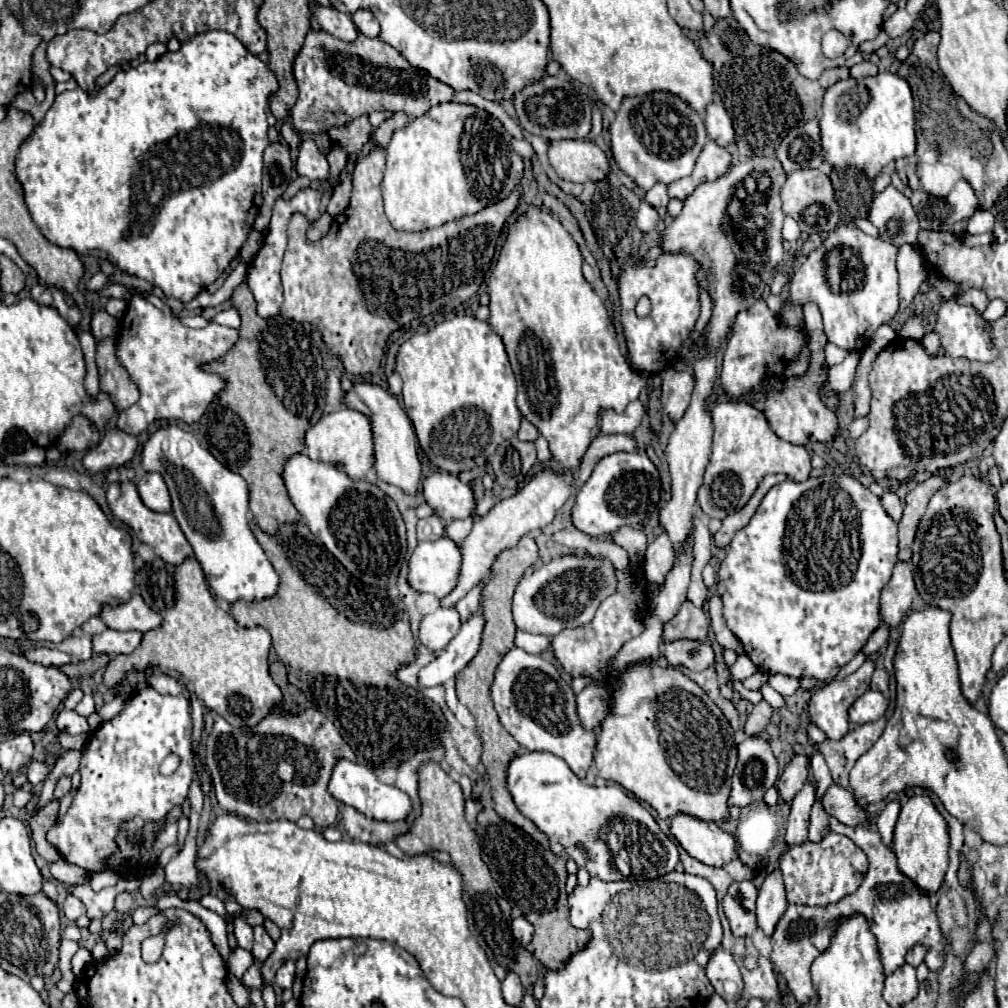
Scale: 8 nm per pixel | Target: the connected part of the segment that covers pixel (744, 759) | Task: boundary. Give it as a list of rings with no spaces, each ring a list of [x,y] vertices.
[[[762,734],[748,736],[738,744],[738,764],[732,776],[732,794],[728,804],[744,808],[752,802],[760,802],[776,778],[778,760],[770,742]]]

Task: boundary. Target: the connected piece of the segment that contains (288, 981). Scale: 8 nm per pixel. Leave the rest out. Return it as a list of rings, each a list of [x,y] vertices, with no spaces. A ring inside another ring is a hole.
[[[288,960],[288,962],[284,962],[284,966],[280,966],[280,970],[276,972],[274,984],[278,984],[282,990],[292,988],[292,984],[294,984],[294,974],[296,974],[296,962],[294,962],[294,960]]]

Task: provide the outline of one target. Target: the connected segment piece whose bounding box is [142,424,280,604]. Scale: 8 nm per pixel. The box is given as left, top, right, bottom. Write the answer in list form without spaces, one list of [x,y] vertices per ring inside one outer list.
[[[170,424],[168,428],[160,428],[148,438],[148,442],[144,444],[144,450],[142,450],[142,466],[148,472],[162,474],[162,478],[170,490],[170,496],[172,496],[172,514],[178,520],[186,540],[190,542],[198,562],[202,564],[206,580],[210,578],[208,586],[216,598],[220,598],[228,604],[234,604],[240,600],[260,602],[260,600],[266,600],[268,596],[276,596],[280,578],[252,532],[252,526],[250,526],[252,514],[250,514],[250,506],[248,506],[250,492],[248,492],[248,486],[242,476],[230,472],[220,462],[216,462],[216,458],[212,458],[212,454],[208,454],[208,450],[204,450],[198,444],[198,440],[192,432],[186,432],[186,430],[178,428],[176,424]]]

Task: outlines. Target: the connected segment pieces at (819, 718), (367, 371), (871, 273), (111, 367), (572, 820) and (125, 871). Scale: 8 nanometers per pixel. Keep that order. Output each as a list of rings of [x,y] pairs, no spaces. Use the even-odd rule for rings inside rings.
[[[866,660],[854,674],[844,680],[832,680],[818,688],[808,704],[812,722],[832,740],[848,732],[848,708],[856,698],[870,690],[874,662]]]
[[[378,148],[356,164],[352,174],[354,188],[350,206],[346,208],[342,222],[338,222],[338,216],[334,218],[330,232],[322,240],[307,242],[307,218],[299,213],[292,214],[288,222],[288,250],[284,254],[280,273],[284,294],[282,316],[296,322],[310,322],[312,326],[316,326],[322,334],[328,356],[338,358],[348,374],[360,378],[378,372],[386,352],[388,336],[392,336],[406,322],[438,312],[452,312],[454,302],[462,304],[478,292],[486,272],[490,270],[498,240],[504,234],[506,220],[520,206],[522,198],[522,188],[518,186],[508,198],[480,210],[478,214],[458,218],[456,222],[444,224],[434,230],[426,230],[424,234],[400,232],[390,226],[382,208],[380,182],[384,176],[384,162],[384,150]]]
[[[840,226],[822,242],[818,250],[814,250],[806,258],[806,262],[794,272],[794,278],[788,284],[792,302],[804,304],[806,300],[812,300],[818,304],[824,318],[824,332],[828,336],[828,342],[834,342],[840,348],[864,350],[870,344],[870,338],[874,336],[878,326],[888,324],[896,316],[896,284],[884,282],[882,286],[878,286],[878,244],[888,244],[888,242],[882,242],[880,238],[872,238],[854,226]],[[834,248],[850,248],[852,254],[856,254],[862,262],[864,282],[858,282],[850,292],[836,294],[828,284],[828,274],[826,274],[828,266],[824,258]]]
[[[112,336],[102,338],[96,344],[96,364],[100,372],[100,388],[112,396],[116,410],[120,412],[138,402],[140,390],[130,378],[130,374],[126,372],[126,368],[122,366],[122,362],[118,360],[116,352],[118,348]]]
[[[522,752],[518,754],[510,766],[508,766],[508,790],[514,798],[514,804],[518,806],[518,810],[528,816],[550,840],[554,842],[560,842],[564,846],[564,850],[568,852],[568,856],[578,864],[578,868],[584,868],[590,876],[598,876],[600,880],[606,880],[606,882],[612,882],[612,880],[624,880],[624,876],[616,870],[614,866],[614,854],[612,850],[608,848],[608,842],[606,842],[606,830],[608,830],[608,824],[622,816],[622,818],[628,818],[628,820],[634,820],[640,824],[640,836],[644,838],[650,838],[650,878],[660,878],[668,872],[672,872],[680,858],[678,858],[678,848],[676,844],[660,830],[660,826],[656,824],[656,820],[650,816],[648,810],[644,810],[640,806],[638,800],[630,798],[622,788],[616,788],[616,786],[602,786],[602,788],[596,788],[596,786],[588,786],[584,784],[570,768],[568,764],[554,756],[554,754],[548,754],[548,752]]]
[[[146,686],[130,698],[128,708],[110,722],[104,722],[86,744],[86,754],[80,762],[82,784],[78,794],[68,808],[66,816],[56,818],[56,824],[48,830],[48,842],[62,854],[62,858],[70,864],[84,868],[90,876],[114,870],[120,876],[142,874],[146,868],[154,868],[154,862],[144,862],[140,856],[142,848],[150,848],[158,834],[166,828],[166,818],[174,806],[182,806],[192,778],[194,778],[194,760],[192,760],[192,718],[190,718],[190,702],[186,696],[162,696],[154,688]],[[168,754],[180,756],[180,766],[174,774],[162,776],[160,764]],[[134,816],[144,818],[144,826],[138,834],[126,834],[120,826],[130,822]]]

